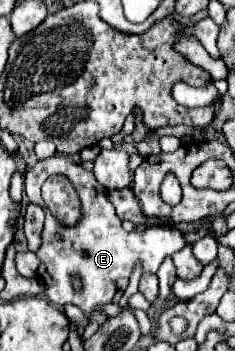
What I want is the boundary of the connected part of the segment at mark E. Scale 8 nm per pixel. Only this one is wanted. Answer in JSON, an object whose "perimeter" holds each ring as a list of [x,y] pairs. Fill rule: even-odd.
{"perimeter":[[[55,154],[47,160],[39,160],[25,174],[25,192],[27,192],[27,198],[33,204],[39,204],[47,214],[45,230],[43,230],[43,244],[37,252],[37,256],[41,260],[39,276],[45,282],[47,298],[53,304],[75,304],[83,312],[91,314],[91,322],[103,324],[107,320],[105,314],[93,312],[93,310],[99,304],[111,302],[111,298],[115,294],[115,280],[121,276],[129,278],[137,260],[143,260],[145,270],[157,272],[163,258],[171,256],[171,252],[177,252],[187,244],[183,232],[177,228],[148,228],[142,233],[127,234],[121,226],[121,220],[115,214],[113,204],[109,202],[107,192],[103,188],[99,188],[99,182],[95,180],[95,176],[91,172],[87,172],[81,166],[81,162],[73,160],[71,156]],[[51,174],[65,174],[73,182],[73,186],[81,198],[81,208],[83,208],[83,218],[77,222],[77,226],[71,226],[71,228],[61,226],[61,222],[57,222],[51,216],[51,212],[47,210],[47,206],[41,198],[41,186]],[[73,272],[77,272],[85,280],[83,292],[79,296],[75,296],[75,292],[71,288]]]}

